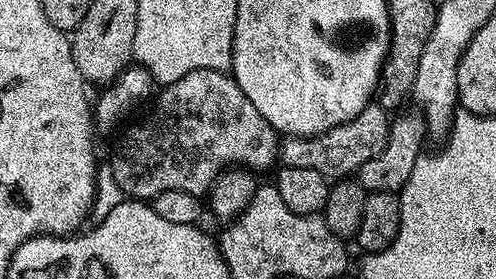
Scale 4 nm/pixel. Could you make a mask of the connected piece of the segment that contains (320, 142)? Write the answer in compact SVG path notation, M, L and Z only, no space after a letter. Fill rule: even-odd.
M367 105L354 119L340 123L320 135L283 138L280 143L281 166L304 169L315 167L321 175L327 177L353 176L359 167L363 167L375 155L382 154L387 146L392 123L391 120L386 120L386 115L387 108L381 105Z

